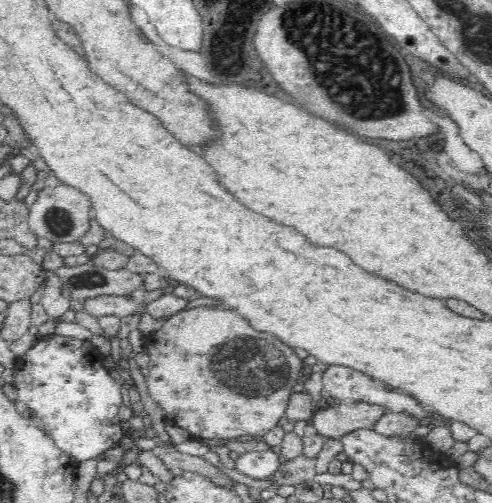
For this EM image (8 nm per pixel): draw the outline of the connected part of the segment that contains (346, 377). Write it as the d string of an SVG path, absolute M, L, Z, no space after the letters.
M328 364L324 371L321 372L320 378L322 378L322 389L326 390L330 394L331 400L340 399L348 402L365 401L368 403L382 404L388 407L389 413L400 414L401 412L410 411L410 413L416 413L420 416L423 423L423 416L431 416L432 413L420 406L418 402L409 397L405 397L396 391L388 391L384 388L383 384L378 382L377 379L360 372L350 366L344 366L342 364Z

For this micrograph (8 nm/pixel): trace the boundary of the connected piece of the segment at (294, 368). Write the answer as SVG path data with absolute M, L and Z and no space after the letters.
M221 305L196 306L194 308L186 308L171 314L166 322L162 324L161 329L149 333L143 337L144 351L149 355L149 363L143 370L143 376L146 380L146 388L149 389L150 398L158 404L158 407L164 410L164 419L171 425L176 425L187 430L190 435L198 440L210 440L210 438L223 439L248 439L251 435L264 436L285 415L289 395L293 392L293 386L297 382L298 373L301 370L301 360L294 356L294 352L283 342L278 342L274 336L270 334L260 334L260 330L252 330L241 316L236 312L230 312L231 309L222 308Z

